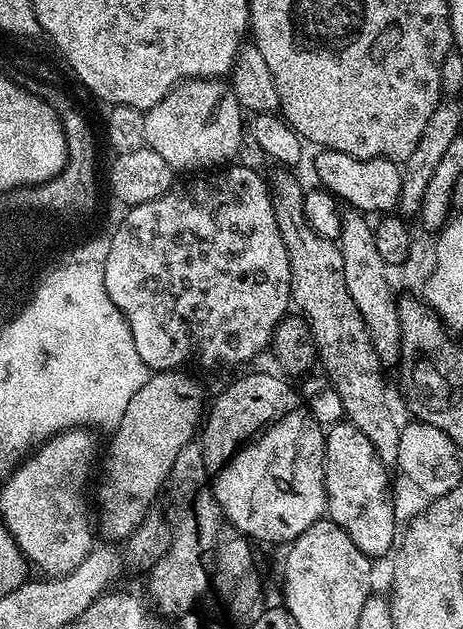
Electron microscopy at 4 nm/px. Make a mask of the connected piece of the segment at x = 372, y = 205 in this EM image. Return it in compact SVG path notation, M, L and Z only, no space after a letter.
M324 149L316 153L318 155L313 159L313 171L321 182L318 184L334 199L362 213L370 213L369 211L389 213L396 208L399 189L403 189L403 177L401 167L392 159L356 159L347 153Z

